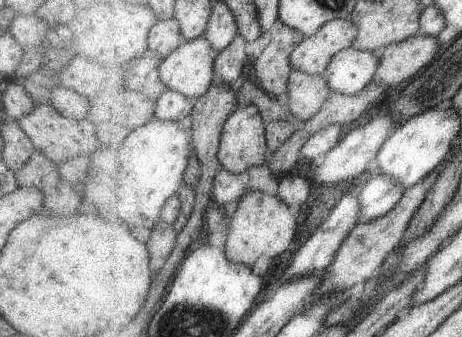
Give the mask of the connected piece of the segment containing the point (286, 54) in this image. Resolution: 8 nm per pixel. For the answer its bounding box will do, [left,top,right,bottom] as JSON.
[254,25,305,98]

